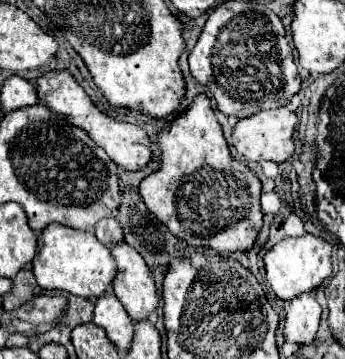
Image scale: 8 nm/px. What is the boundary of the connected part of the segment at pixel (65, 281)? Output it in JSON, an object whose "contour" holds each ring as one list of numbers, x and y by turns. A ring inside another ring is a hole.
{"contour":[[50,223,38,235,38,255,32,261,32,273,42,289,58,289,78,297,96,299,110,291,116,263,110,249,104,247,92,231,78,231,60,223]]}

